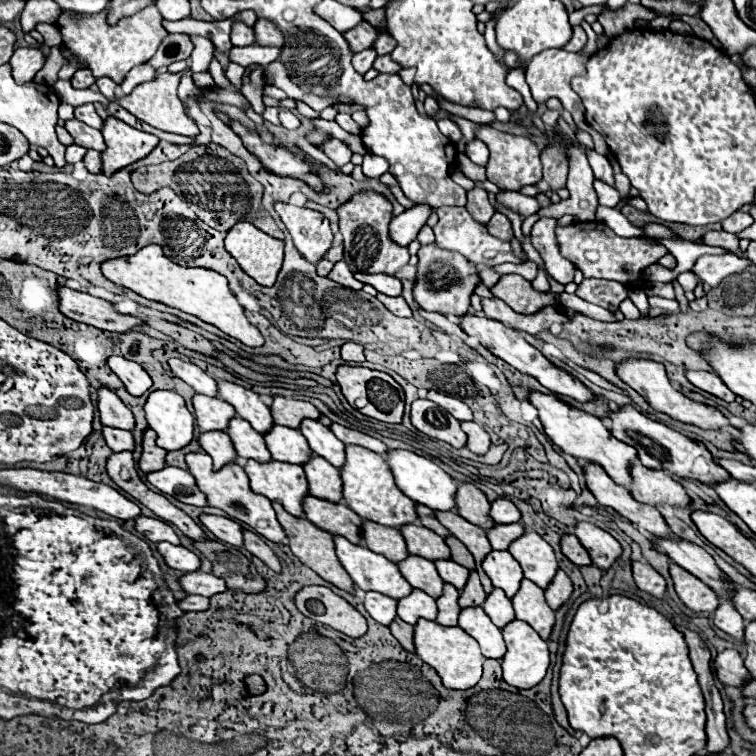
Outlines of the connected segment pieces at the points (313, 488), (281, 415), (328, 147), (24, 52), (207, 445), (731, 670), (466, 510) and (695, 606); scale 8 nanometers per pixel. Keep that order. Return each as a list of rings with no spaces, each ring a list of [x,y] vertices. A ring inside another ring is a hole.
[[[313,456],[305,466],[305,474],[309,480],[309,492],[315,498],[321,498],[327,502],[337,502],[337,504],[343,500],[341,474],[327,460]]]
[[[275,396],[273,398],[271,414],[273,414],[275,424],[287,426],[287,428],[295,428],[295,430],[299,430],[299,424],[305,418],[311,418],[311,420],[319,420],[321,418],[321,412],[313,404],[301,402],[301,400],[283,398],[283,396]]]
[[[329,140],[327,144],[323,144],[323,152],[337,164],[337,166],[343,166],[343,164],[347,164],[347,162],[351,162],[351,156],[353,156],[353,152],[343,144],[343,142],[339,142],[339,140]]]
[[[17,48],[13,52],[9,64],[11,64],[11,72],[13,72],[15,82],[25,84],[35,78],[35,74],[45,64],[45,58],[43,58],[41,50],[37,50],[37,48]]]
[[[205,432],[199,436],[199,444],[213,458],[215,468],[223,468],[227,464],[241,464],[227,432]]]
[[[723,650],[715,658],[715,668],[717,668],[717,678],[725,686],[735,686],[741,688],[751,680],[747,668],[743,666],[743,658],[739,656],[737,650]]]
[[[459,484],[459,492],[457,492],[455,500],[457,500],[459,516],[469,520],[471,524],[477,524],[483,530],[495,526],[493,518],[489,516],[491,504],[489,504],[487,496],[481,490],[477,490],[475,484]]]
[[[671,564],[669,572],[675,582],[675,590],[687,608],[691,608],[693,612],[715,612],[719,598],[715,596],[715,592],[711,592],[711,588],[707,588],[707,584],[695,580],[695,576],[683,572],[683,568],[679,568],[677,564]]]

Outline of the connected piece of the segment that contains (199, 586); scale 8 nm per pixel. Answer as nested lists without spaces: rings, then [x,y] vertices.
[[[189,572],[181,578],[181,586],[185,588],[187,594],[199,594],[205,598],[211,598],[219,592],[225,592],[225,582],[219,580],[213,574],[205,574],[205,572]]]

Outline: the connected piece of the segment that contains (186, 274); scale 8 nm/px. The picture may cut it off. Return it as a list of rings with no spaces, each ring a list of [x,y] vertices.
[[[149,244],[147,248],[139,250],[135,256],[103,262],[101,270],[103,270],[105,278],[109,278],[113,284],[129,288],[131,292],[135,292],[147,300],[161,302],[161,304],[167,304],[167,306],[177,308],[181,312],[193,314],[199,320],[213,324],[223,334],[243,342],[249,348],[263,346],[263,342],[265,342],[261,332],[247,320],[245,310],[237,302],[237,298],[233,296],[225,276],[221,276],[213,270],[207,270],[207,268],[177,266],[163,254],[163,250],[157,244]]]

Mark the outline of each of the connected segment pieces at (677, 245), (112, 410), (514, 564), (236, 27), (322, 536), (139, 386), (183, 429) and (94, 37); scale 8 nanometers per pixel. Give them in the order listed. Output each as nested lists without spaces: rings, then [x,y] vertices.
[[[657,238],[657,242],[661,242],[671,256],[675,256],[677,260],[677,274],[689,270],[693,266],[693,262],[703,256],[703,254],[723,254],[723,248],[713,248],[707,244],[695,244],[695,242],[687,242],[687,240],[671,240],[671,238]]]
[[[99,388],[97,390],[97,410],[101,414],[101,422],[103,426],[109,428],[123,428],[133,432],[135,428],[135,418],[131,414],[131,410],[115,396],[115,392],[107,390],[107,388]]]
[[[505,550],[505,552],[489,552],[489,556],[483,560],[483,570],[493,582],[495,588],[501,588],[507,598],[513,598],[519,590],[519,584],[523,580],[523,572],[519,568],[519,562]]]
[[[233,20],[233,30],[231,30],[231,44],[233,46],[251,46],[255,44],[255,34],[253,28],[249,28],[241,20]]]
[[[273,504],[275,512],[277,512],[277,520],[279,524],[283,526],[287,538],[289,538],[289,548],[291,552],[305,564],[309,566],[313,572],[317,572],[323,580],[327,580],[329,584],[337,586],[339,590],[345,590],[349,594],[355,594],[355,584],[351,580],[351,576],[347,576],[347,572],[343,570],[343,566],[339,564],[337,560],[337,554],[335,554],[335,544],[333,544],[333,536],[323,532],[321,528],[317,528],[315,524],[311,524],[309,520],[305,518],[295,518],[291,516],[289,512],[285,512],[285,508],[281,508],[281,504]]]
[[[111,356],[109,358],[109,368],[121,378],[121,382],[125,384],[125,388],[131,396],[143,396],[153,384],[149,374],[137,362],[131,362],[127,358]]]
[[[155,390],[145,404],[149,426],[157,432],[159,448],[173,452],[185,448],[193,440],[195,416],[187,410],[185,400],[177,392]]]
[[[151,6],[133,16],[121,18],[117,24],[107,24],[107,10],[89,16],[71,16],[67,12],[61,12],[57,26],[63,36],[63,46],[77,58],[81,68],[89,68],[95,78],[107,76],[115,84],[121,84],[125,70],[149,62],[157,52],[159,44],[167,36],[161,22],[163,16],[155,6]]]

